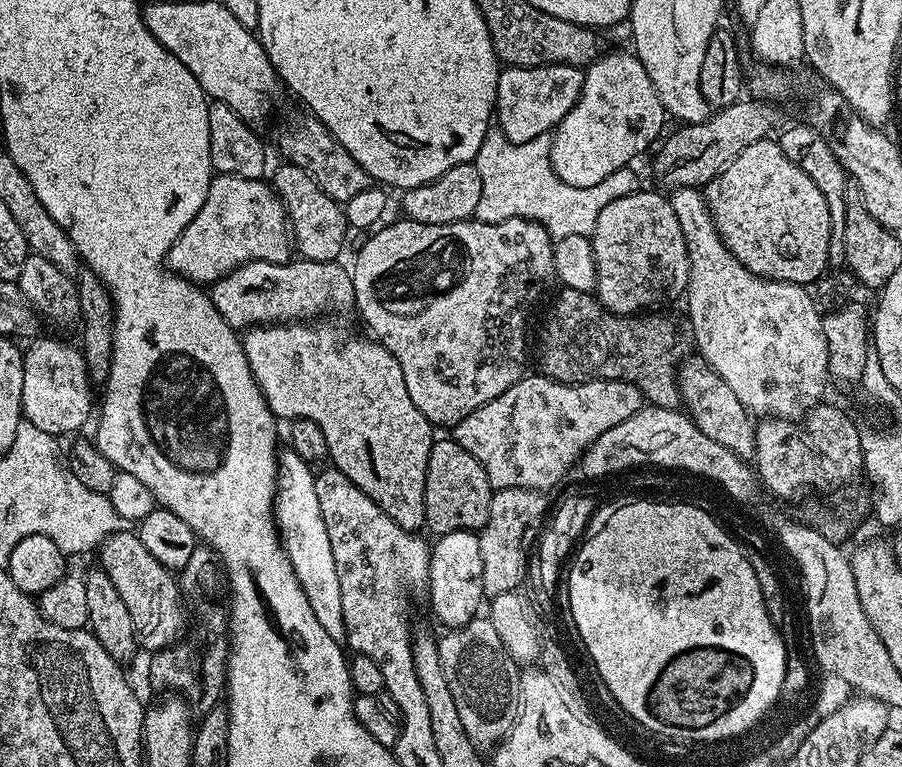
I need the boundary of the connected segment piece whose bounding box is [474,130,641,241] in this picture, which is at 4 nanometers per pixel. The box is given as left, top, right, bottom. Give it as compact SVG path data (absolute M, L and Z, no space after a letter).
M490 130L486 138L482 138L482 146L474 161L478 175L482 177L482 199L478 202L475 219L497 224L520 216L524 220L538 222L550 233L553 241L567 238L569 234L591 237L598 214L602 214L606 205L614 202L614 198L641 187L631 167L610 174L610 178L598 182L598 186L566 186L566 182L562 182L562 178L558 178L552 169L551 149L552 142L548 136L515 144L498 130Z

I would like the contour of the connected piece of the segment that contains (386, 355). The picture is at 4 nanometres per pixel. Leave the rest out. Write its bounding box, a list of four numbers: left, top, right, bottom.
[242,319,434,532]

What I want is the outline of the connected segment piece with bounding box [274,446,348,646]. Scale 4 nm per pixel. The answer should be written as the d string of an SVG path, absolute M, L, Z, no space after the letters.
M291 446L279 449L276 458L276 502L274 505L276 529L280 532L280 544L298 574L298 584L306 602L314 609L314 618L334 638L334 642L344 646L348 643L346 622L342 618L342 589L338 583L338 566L334 566L334 550L330 550L330 534L326 534L326 522L318 506L316 472L308 461L298 458Z

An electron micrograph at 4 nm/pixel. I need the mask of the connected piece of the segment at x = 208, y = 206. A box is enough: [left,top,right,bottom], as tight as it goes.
[166,175,294,286]

